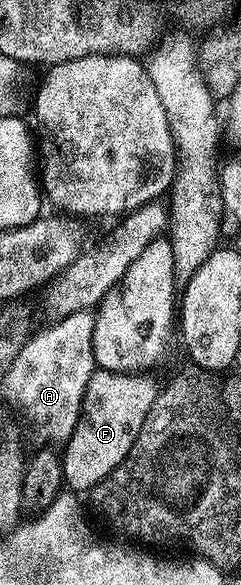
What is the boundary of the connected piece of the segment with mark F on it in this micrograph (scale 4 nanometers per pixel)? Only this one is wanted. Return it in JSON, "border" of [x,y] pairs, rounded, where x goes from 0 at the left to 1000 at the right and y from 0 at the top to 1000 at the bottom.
{"border":[[[423,629],[382,639],[349,699],[257,768],[266,827],[303,844],[349,846],[394,836],[527,785],[656,674],[651,663],[589,650]]]}

